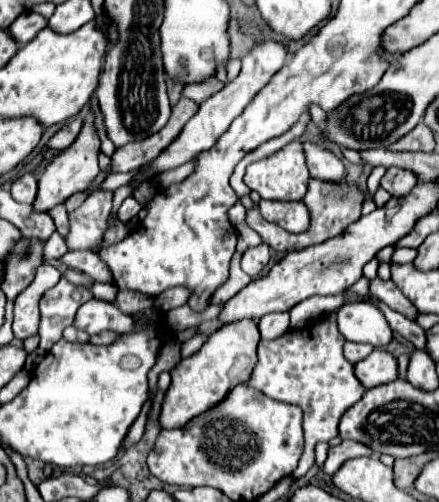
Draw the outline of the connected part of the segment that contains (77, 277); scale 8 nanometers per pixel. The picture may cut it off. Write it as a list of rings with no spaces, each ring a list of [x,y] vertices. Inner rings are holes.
[[[68,270],[68,272],[64,272],[64,276],[66,276],[70,282],[78,284],[78,286],[92,286],[92,282],[94,282],[90,276],[86,276],[86,274],[82,274],[82,272],[76,272],[76,270]]]

